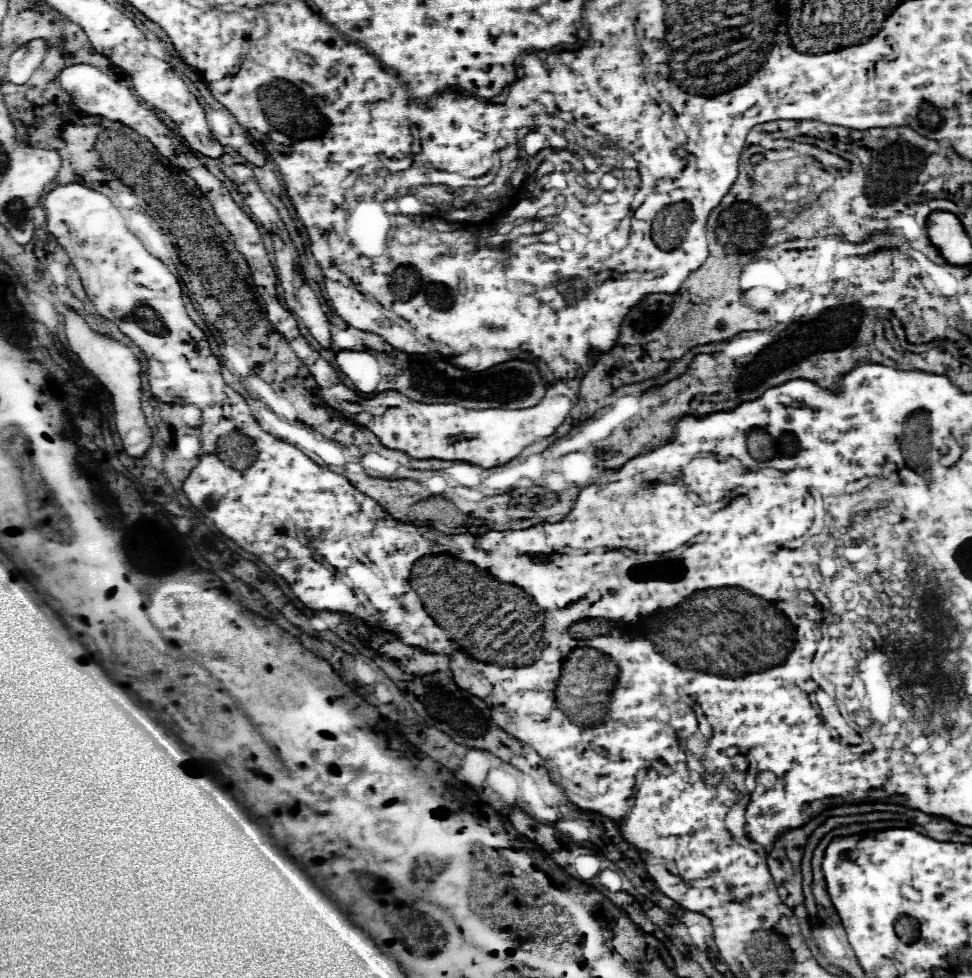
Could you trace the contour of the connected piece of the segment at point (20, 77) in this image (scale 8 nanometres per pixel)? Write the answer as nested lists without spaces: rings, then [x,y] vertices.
[[[32,39],[32,41],[20,45],[10,55],[6,79],[10,83],[24,85],[30,79],[30,75],[40,67],[40,63],[44,61],[48,49],[50,49],[50,45],[48,45],[46,39]]]

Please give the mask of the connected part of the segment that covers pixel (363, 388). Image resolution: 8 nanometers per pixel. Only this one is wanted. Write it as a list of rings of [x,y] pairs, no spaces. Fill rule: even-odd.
[[[343,350],[336,355],[335,362],[360,393],[368,395],[376,391],[376,385],[380,383],[380,371],[372,353]]]

